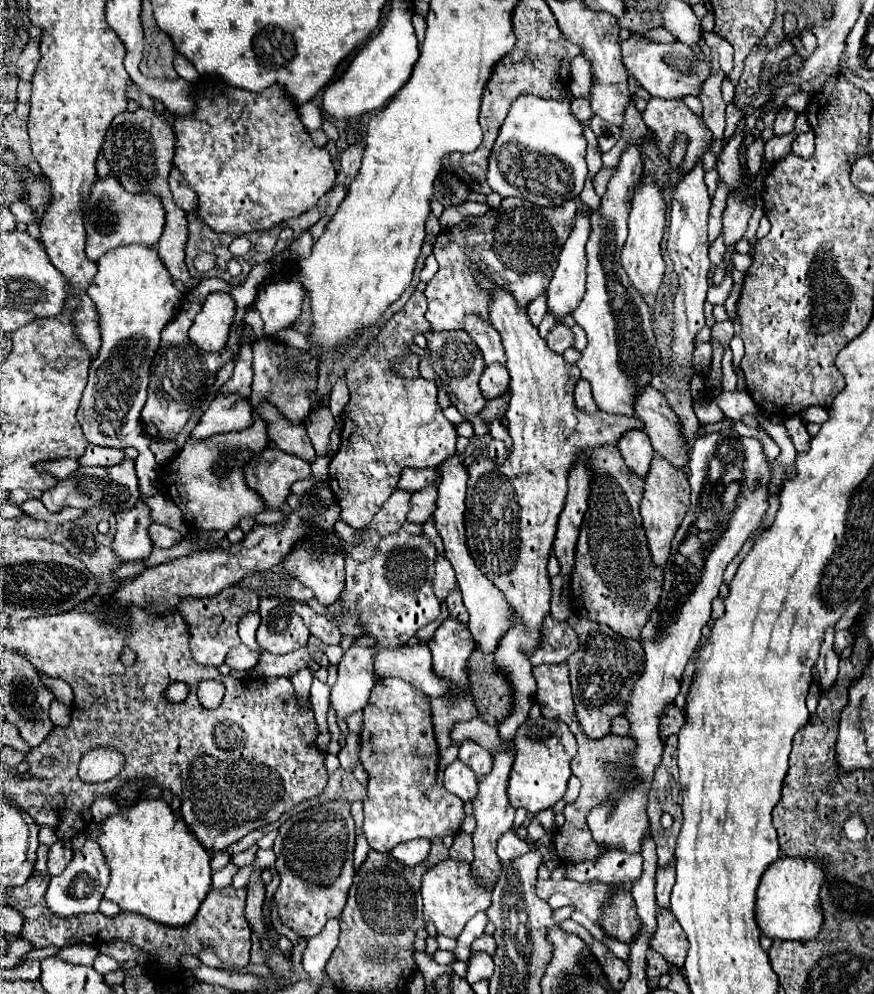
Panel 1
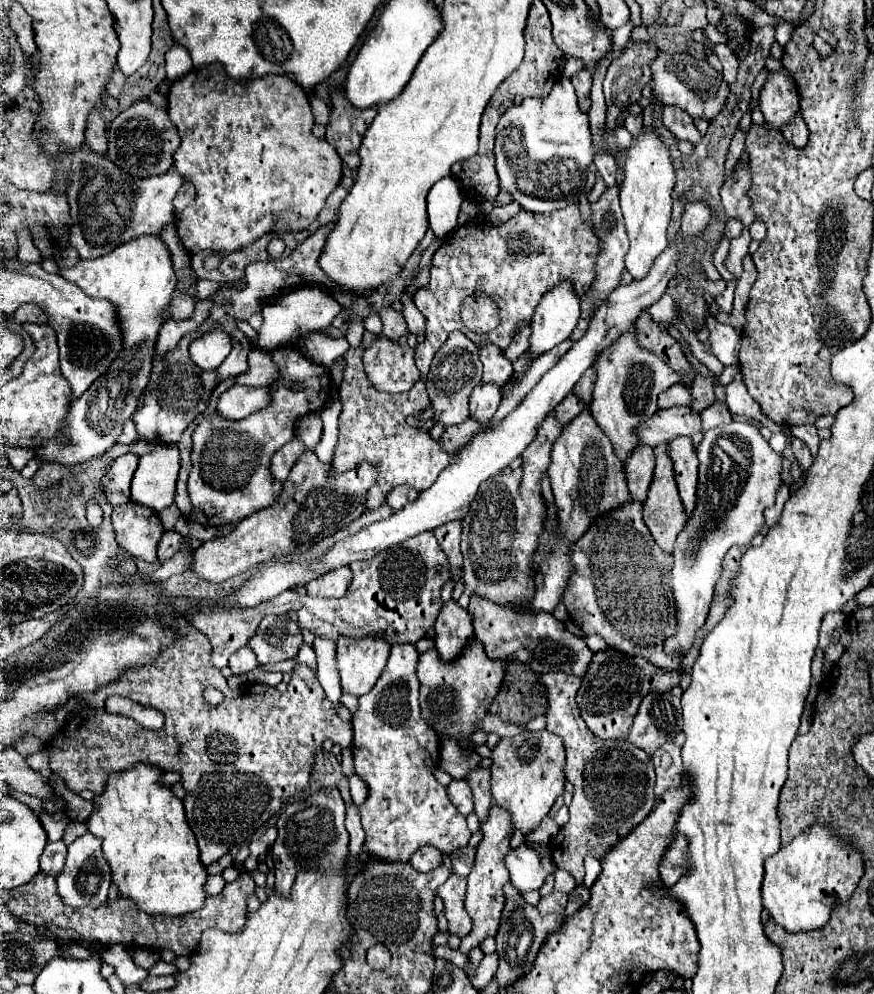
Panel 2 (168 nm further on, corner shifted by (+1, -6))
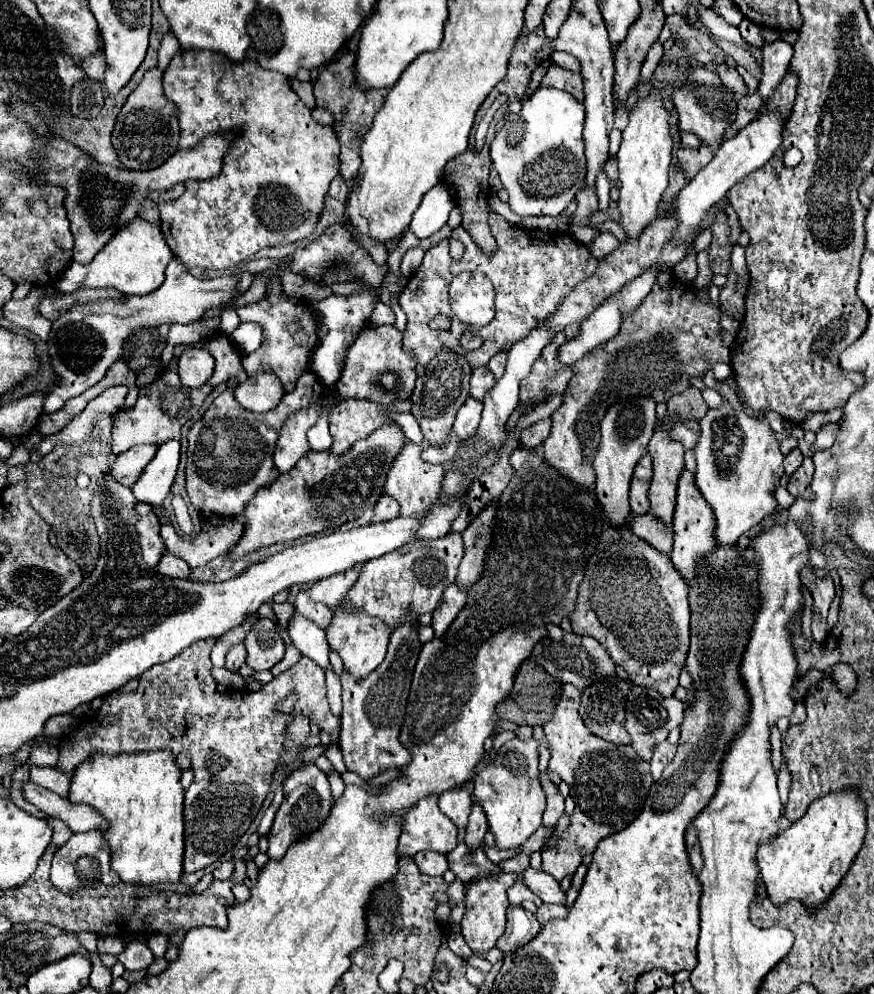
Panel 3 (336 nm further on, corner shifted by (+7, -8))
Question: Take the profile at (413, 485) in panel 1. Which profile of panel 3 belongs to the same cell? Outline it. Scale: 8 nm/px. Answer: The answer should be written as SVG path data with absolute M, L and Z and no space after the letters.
M382 495L380 501L374 507L372 521L380 523L380 521L386 521L386 519L392 519L392 517L398 517L398 515L400 515L400 505L394 503L394 499L390 499L388 495Z

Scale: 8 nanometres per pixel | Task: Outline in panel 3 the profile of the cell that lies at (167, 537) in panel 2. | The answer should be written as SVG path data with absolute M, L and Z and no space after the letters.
M168 551L162 555L162 559L160 559L156 569L158 569L158 573L162 573L166 577L180 577L180 579L184 579L184 577L190 575L188 563L184 559L180 559L180 557L174 557Z

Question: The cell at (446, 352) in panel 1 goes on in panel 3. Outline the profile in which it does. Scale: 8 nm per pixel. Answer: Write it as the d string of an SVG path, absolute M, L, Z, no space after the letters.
M444 347L424 369L424 373L416 379L416 387L412 391L412 415L418 419L424 437L432 445L442 445L452 431L452 423L460 405L464 405L470 391L472 367L468 359L454 353L450 347Z

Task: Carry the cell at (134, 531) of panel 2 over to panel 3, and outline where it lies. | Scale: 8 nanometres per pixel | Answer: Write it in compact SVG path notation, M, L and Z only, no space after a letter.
M136 503L136 531L140 537L140 549L144 553L144 561L148 567L156 567L160 561L160 553L164 553L164 541L160 539L160 519L154 515L148 503Z

